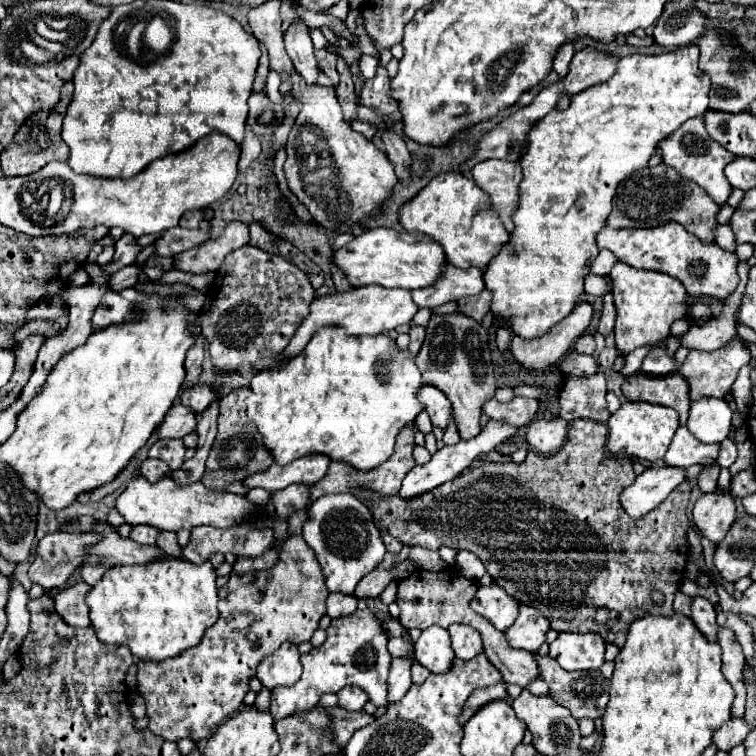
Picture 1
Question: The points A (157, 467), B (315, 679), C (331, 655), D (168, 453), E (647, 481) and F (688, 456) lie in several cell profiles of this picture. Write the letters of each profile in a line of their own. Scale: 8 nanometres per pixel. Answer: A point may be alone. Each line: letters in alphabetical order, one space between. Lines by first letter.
A
B C
D
E
F

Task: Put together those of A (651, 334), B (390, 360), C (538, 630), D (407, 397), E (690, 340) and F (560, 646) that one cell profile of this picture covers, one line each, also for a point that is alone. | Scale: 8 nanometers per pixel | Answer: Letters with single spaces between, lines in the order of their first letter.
A
B D
C
E
F

